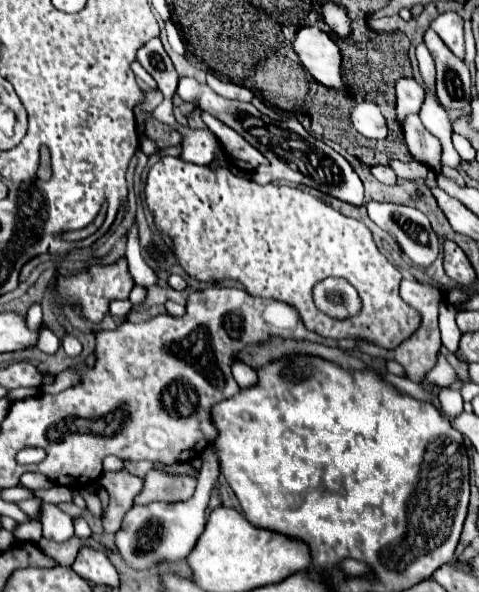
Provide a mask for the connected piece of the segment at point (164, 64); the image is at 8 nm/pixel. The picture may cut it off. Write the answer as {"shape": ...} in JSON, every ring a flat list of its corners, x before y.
{"shape":[[152,39,144,47,140,47,136,59,156,79,158,89,164,93,164,99,172,99,178,87,178,73,160,39]]}

